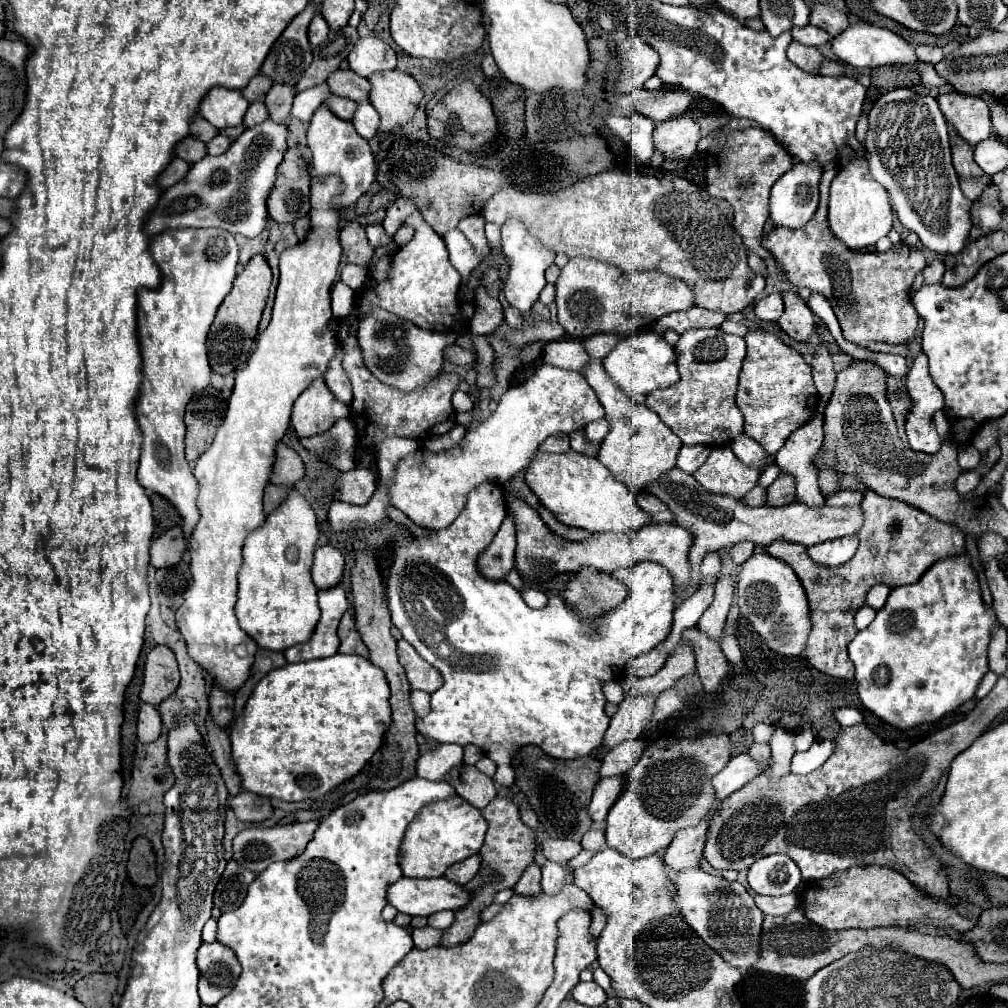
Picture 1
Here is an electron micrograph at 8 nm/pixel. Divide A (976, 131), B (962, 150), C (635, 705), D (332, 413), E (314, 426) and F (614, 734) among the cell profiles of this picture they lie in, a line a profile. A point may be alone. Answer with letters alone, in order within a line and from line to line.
A
B
C F
D E

